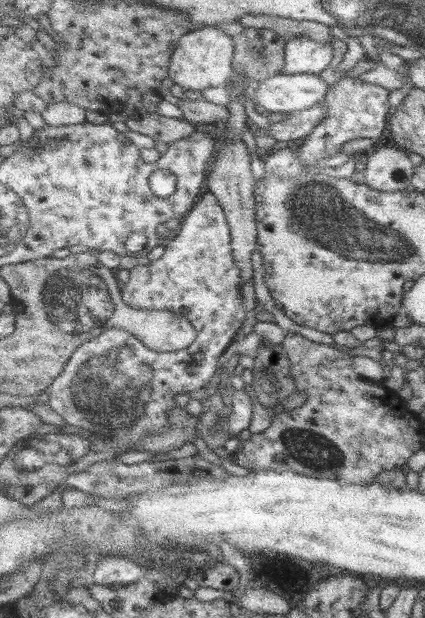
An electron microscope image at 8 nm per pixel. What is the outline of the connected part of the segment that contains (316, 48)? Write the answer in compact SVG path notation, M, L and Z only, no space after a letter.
M295 36L286 44L285 74L319 74L329 68L333 60L330 44L317 42L308 36Z

